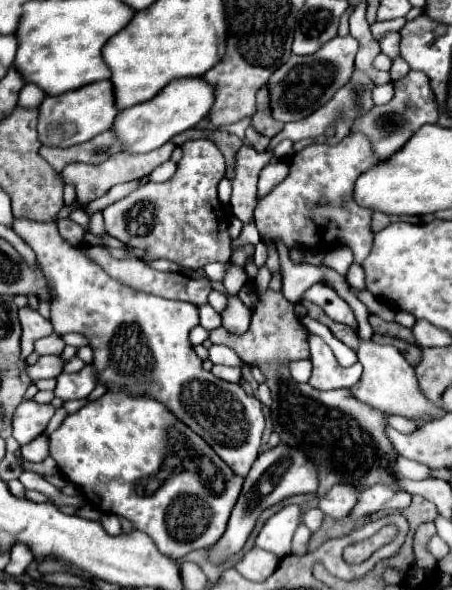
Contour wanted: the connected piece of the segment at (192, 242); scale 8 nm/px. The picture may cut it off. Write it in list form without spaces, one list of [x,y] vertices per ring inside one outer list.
[[[210,140],[186,142],[182,160],[178,162],[176,174],[170,180],[142,184],[126,198],[122,198],[122,200],[110,204],[106,210],[102,210],[104,222],[106,222],[106,232],[130,248],[144,250],[144,254],[146,254],[144,262],[154,262],[154,260],[164,258],[164,260],[176,262],[190,270],[200,270],[210,262],[228,262],[232,256],[232,238],[228,234],[228,218],[226,218],[224,206],[216,194],[216,186],[224,178],[224,170],[226,170],[224,156],[216,148],[216,144],[212,144]]]

